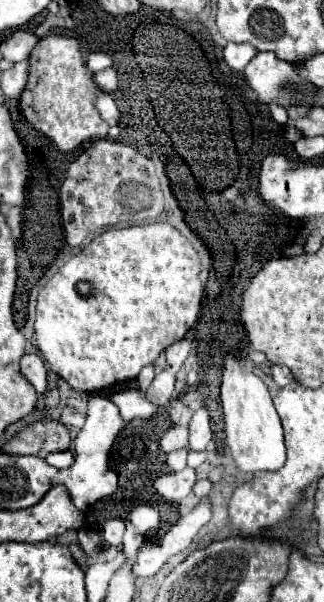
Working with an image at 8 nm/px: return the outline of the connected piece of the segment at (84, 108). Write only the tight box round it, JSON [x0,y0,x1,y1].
[21,36,109,152]

